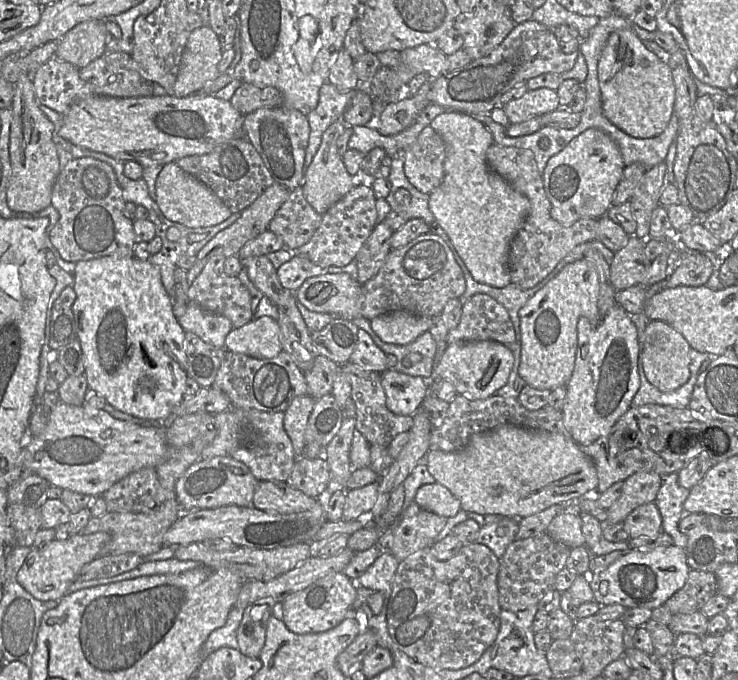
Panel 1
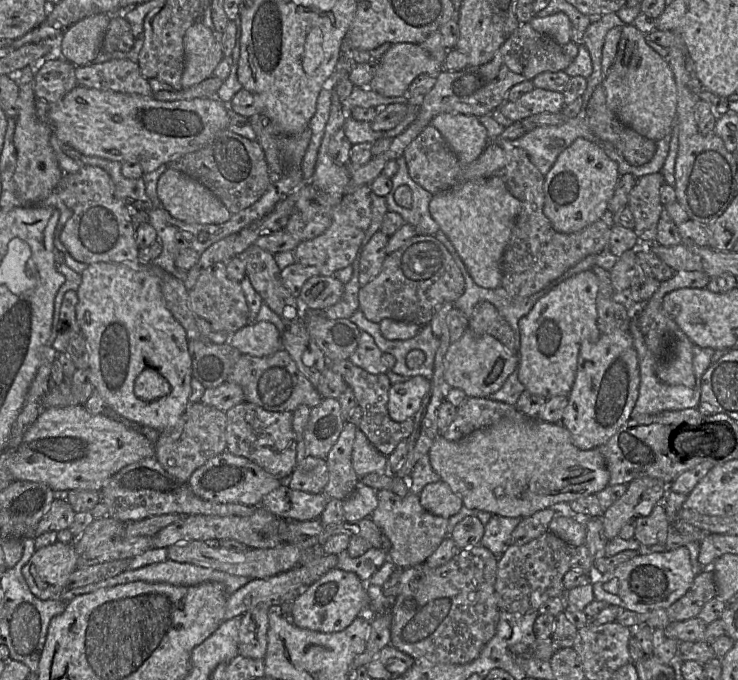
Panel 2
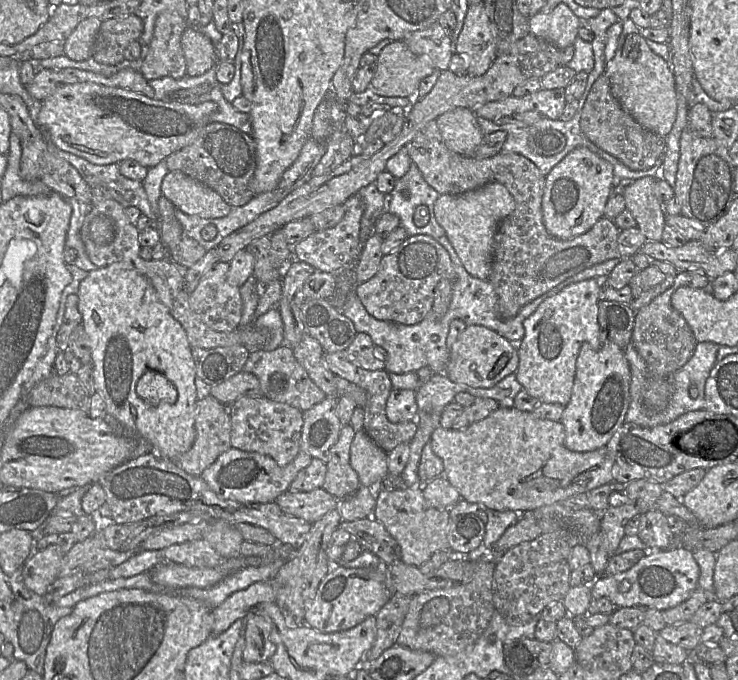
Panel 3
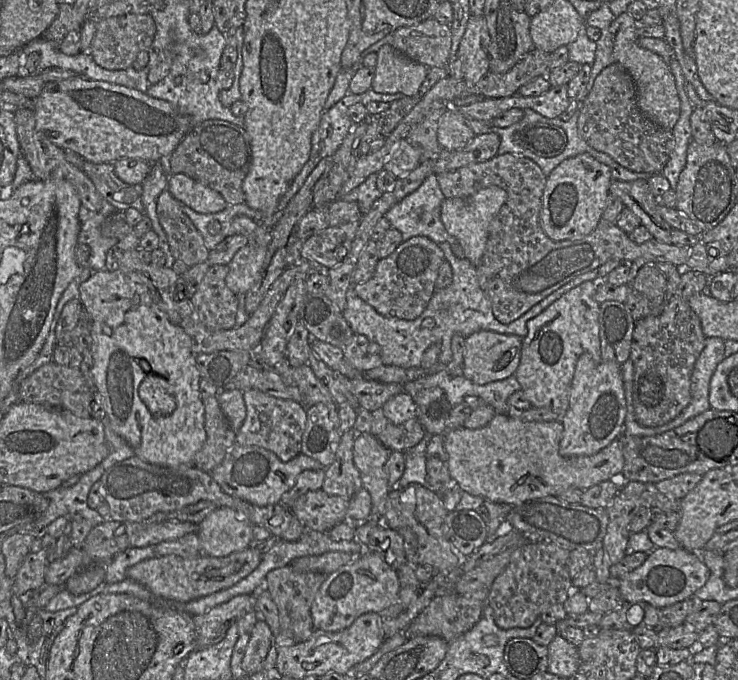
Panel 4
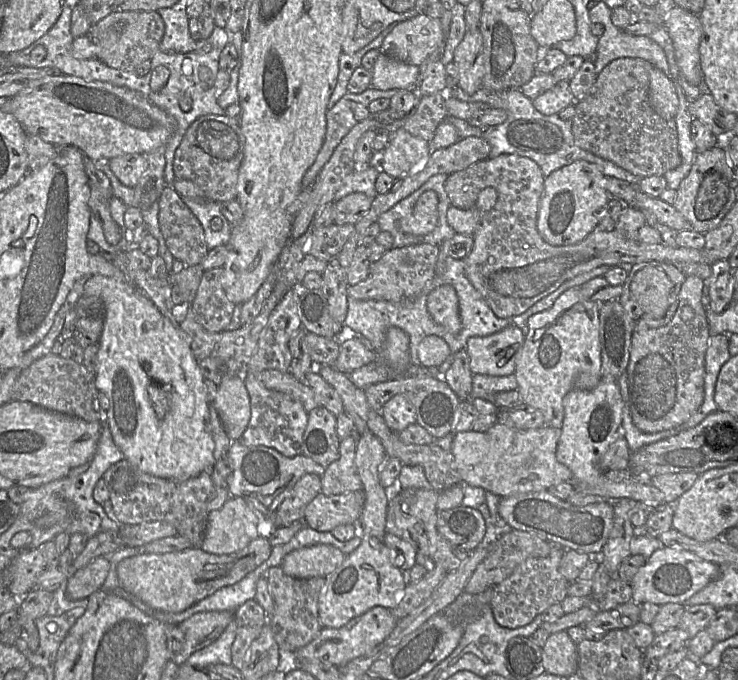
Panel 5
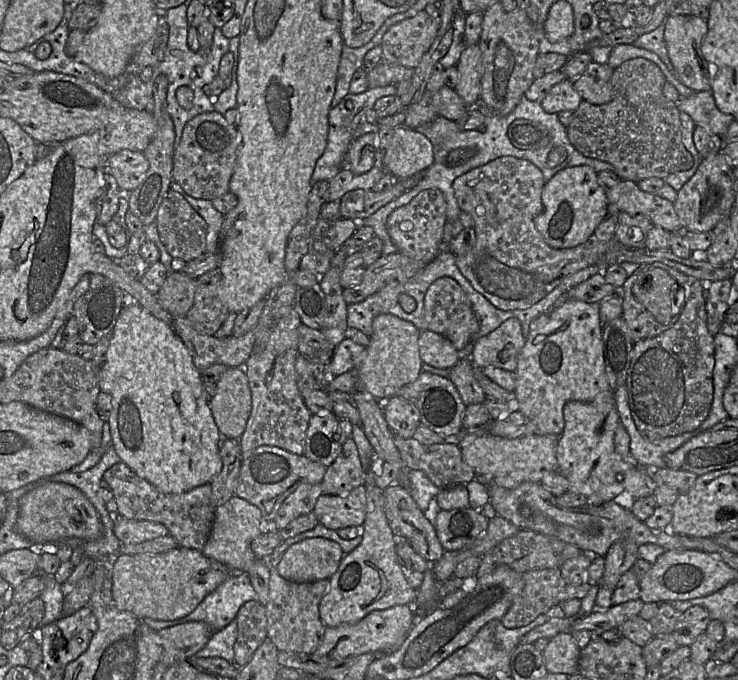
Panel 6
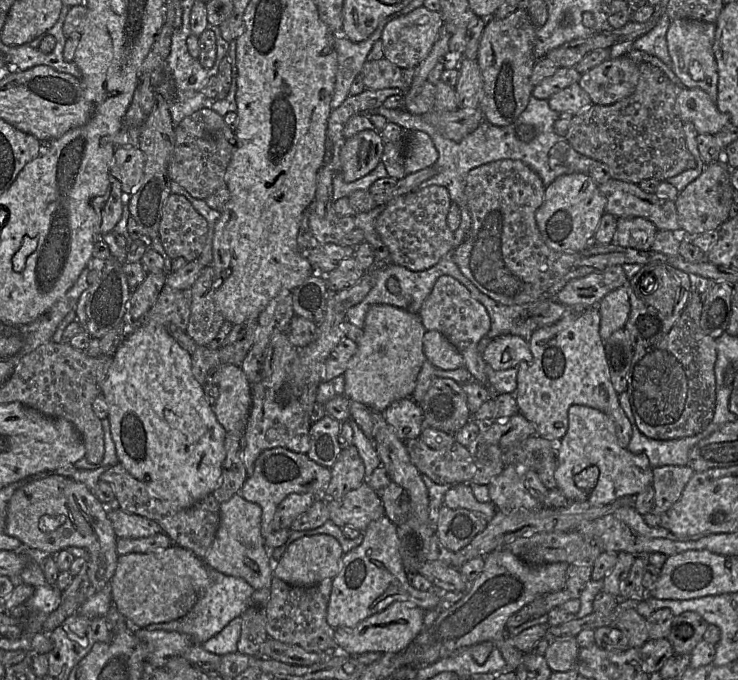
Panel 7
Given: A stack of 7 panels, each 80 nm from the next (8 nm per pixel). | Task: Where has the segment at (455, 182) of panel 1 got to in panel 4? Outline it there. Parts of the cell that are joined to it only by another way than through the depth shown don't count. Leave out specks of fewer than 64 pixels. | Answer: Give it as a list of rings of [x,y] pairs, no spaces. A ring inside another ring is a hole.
[[[449,107],[438,121],[437,140],[442,149],[459,150],[474,136],[467,118],[455,107]],[[489,186],[466,198],[445,198],[441,204],[441,221],[451,237],[459,241],[465,258],[477,266],[486,249],[489,226],[507,201],[507,192],[498,186]]]

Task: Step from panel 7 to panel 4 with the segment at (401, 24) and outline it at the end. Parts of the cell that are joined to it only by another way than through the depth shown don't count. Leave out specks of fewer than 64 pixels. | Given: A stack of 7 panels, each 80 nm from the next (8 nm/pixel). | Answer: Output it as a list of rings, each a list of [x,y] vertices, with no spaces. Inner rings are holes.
[[[434,18],[393,32],[391,45],[409,59],[428,68],[447,68],[451,49],[450,27]]]

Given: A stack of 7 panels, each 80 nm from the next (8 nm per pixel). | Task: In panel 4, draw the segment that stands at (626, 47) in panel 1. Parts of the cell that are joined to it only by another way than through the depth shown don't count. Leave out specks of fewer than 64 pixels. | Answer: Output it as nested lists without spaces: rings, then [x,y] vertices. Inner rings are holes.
[[[627,11],[610,24],[610,33],[614,37],[614,62],[622,65],[634,80],[641,112],[660,127],[673,130],[680,116],[680,99],[674,76],[659,55],[638,45],[637,27],[638,21]]]

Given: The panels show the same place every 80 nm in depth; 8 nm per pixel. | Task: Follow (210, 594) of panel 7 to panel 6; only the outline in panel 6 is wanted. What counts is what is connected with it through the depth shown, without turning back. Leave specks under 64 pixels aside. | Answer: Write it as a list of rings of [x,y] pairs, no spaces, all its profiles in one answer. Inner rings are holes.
[[[231,573],[214,591],[209,593],[187,616],[171,621],[144,619],[143,622],[156,632],[191,621],[205,622],[213,632],[226,627],[242,605],[258,600],[247,573]]]

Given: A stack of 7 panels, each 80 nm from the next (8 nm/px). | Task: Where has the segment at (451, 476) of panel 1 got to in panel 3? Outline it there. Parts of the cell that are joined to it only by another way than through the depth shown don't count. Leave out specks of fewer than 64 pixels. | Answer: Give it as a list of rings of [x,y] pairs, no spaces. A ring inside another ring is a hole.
[[[499,407],[487,418],[463,429],[438,427],[430,439],[433,452],[443,461],[443,476],[459,491],[462,499],[486,509],[517,513],[560,503],[613,481],[614,460],[606,447],[590,452],[574,452],[565,447],[564,441],[565,429],[560,421],[539,419],[532,412],[515,407]]]

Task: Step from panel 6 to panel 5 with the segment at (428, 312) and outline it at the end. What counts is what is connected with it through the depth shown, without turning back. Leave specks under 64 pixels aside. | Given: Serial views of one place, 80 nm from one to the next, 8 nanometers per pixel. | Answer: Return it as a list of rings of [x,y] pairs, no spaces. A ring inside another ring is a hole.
[[[446,284],[433,289],[427,298],[427,310],[434,322],[450,333],[458,334],[461,331],[459,302],[453,286]]]

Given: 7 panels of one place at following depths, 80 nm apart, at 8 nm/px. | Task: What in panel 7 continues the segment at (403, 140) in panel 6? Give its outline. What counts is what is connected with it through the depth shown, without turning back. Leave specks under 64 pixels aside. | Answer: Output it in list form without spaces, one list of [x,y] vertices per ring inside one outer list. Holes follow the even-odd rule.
[[[405,131],[404,169],[406,174],[413,174],[432,167],[438,152],[431,138],[422,131]]]

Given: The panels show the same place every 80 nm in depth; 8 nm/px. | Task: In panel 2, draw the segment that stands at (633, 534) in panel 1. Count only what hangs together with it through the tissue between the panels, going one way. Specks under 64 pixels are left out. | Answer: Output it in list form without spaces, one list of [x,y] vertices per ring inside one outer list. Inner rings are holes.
[[[662,503],[656,504],[648,515],[638,516],[634,520],[634,524],[635,532],[633,538],[643,548],[664,544],[671,528]]]

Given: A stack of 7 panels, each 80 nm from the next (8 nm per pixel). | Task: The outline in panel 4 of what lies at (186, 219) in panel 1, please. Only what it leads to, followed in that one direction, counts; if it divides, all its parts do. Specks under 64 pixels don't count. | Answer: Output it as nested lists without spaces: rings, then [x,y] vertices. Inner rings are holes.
[[[183,173],[168,177],[167,190],[178,201],[201,214],[220,212],[228,205],[220,193]]]

